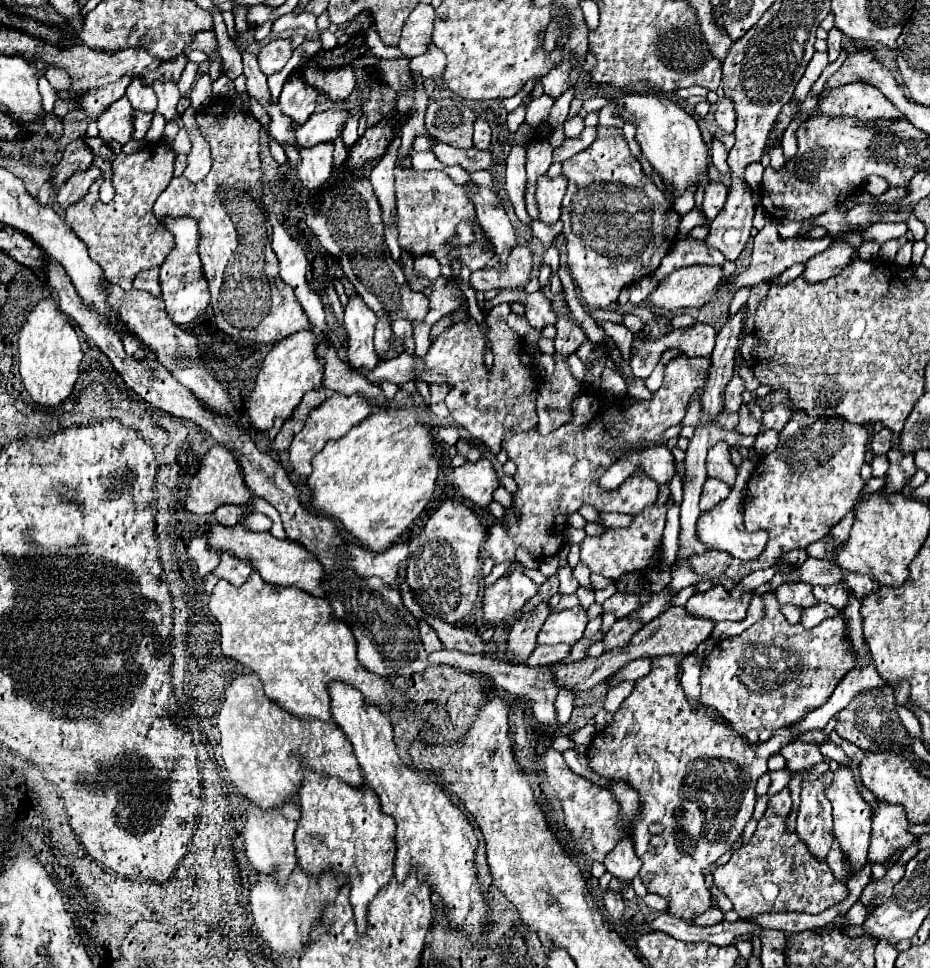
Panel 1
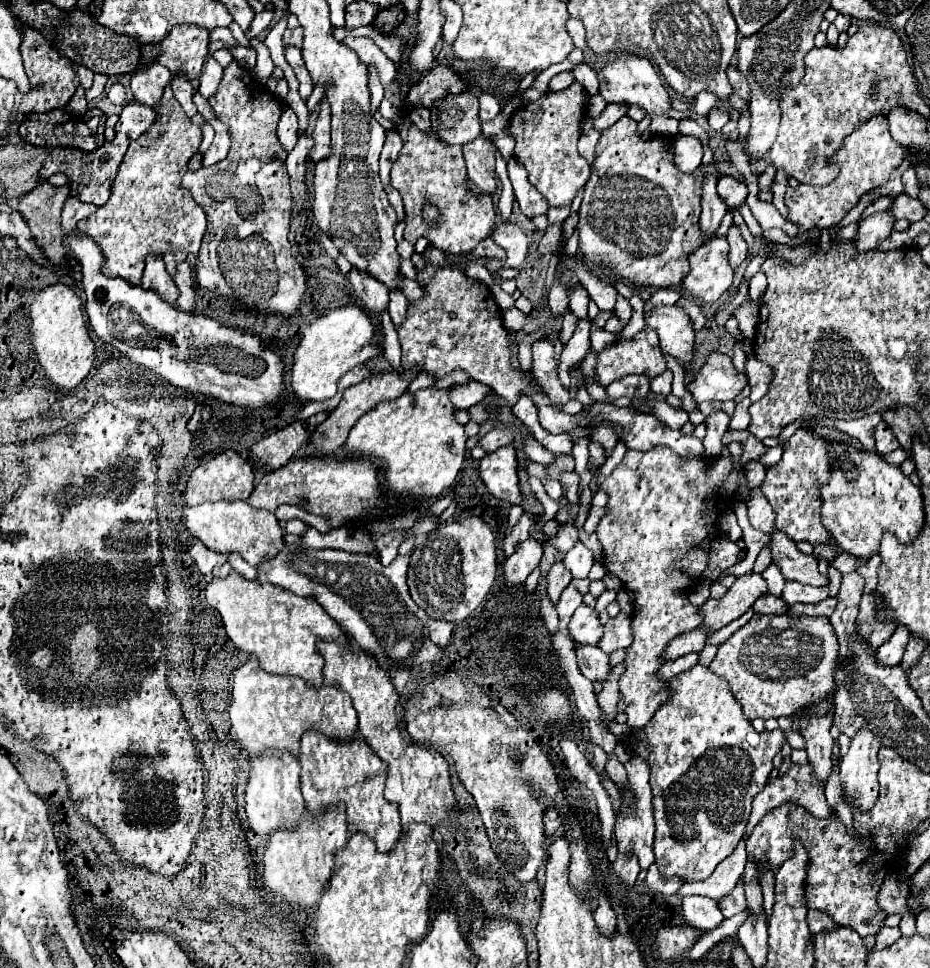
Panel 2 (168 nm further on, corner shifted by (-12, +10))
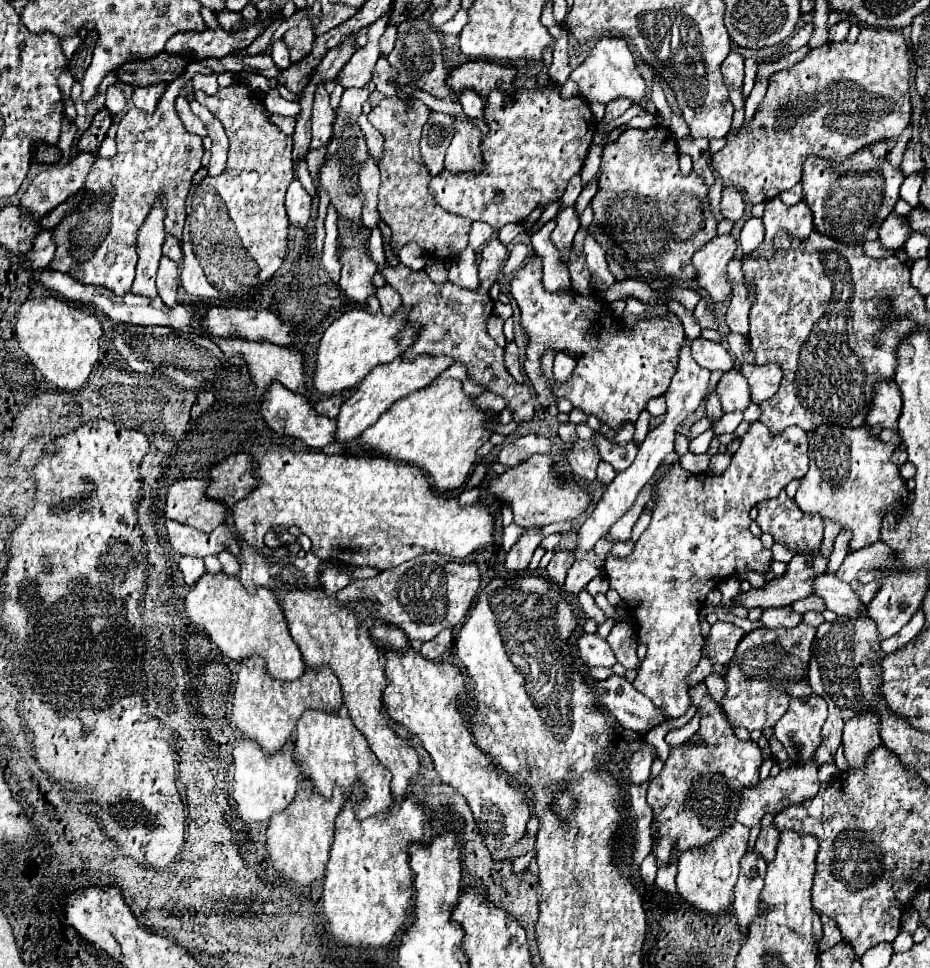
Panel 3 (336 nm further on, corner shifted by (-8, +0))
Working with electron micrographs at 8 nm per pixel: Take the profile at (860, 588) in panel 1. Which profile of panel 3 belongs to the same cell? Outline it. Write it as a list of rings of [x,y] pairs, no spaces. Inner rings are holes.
[[[857,582],[857,584],[855,584],[855,594],[859,596],[859,600],[861,600],[863,604],[869,604],[869,602],[873,600],[873,594],[875,594],[877,590],[879,590],[877,582],[869,582],[869,584]]]

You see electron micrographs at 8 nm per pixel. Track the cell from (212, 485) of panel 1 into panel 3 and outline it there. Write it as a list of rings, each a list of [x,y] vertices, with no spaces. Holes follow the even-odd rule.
[[[187,478],[175,482],[167,492],[165,514],[181,524],[195,526],[199,530],[213,530],[227,518],[227,508],[205,494],[209,486],[207,478]]]

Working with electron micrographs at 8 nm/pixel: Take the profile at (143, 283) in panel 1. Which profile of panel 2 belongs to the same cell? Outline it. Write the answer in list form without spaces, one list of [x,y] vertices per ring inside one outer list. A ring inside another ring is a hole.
[[[165,252],[163,262],[165,262],[165,266],[167,266],[167,272],[169,272],[171,276],[175,276],[175,266],[177,266],[179,262],[185,262],[185,258],[187,258],[185,252]]]

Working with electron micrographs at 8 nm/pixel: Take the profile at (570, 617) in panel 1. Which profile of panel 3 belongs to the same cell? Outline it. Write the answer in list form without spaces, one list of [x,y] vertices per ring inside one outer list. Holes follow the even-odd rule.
[[[583,632],[577,638],[577,654],[589,666],[611,668],[615,664],[615,656],[613,656],[609,644],[603,638],[599,638],[597,634]]]

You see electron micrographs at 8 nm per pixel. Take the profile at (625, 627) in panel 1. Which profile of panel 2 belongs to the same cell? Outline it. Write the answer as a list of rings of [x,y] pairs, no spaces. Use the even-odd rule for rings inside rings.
[[[749,436],[743,442],[743,452],[741,458],[735,460],[733,456],[729,458],[717,458],[717,460],[679,460],[679,456],[665,446],[655,446],[649,452],[637,452],[637,450],[627,450],[623,456],[621,464],[613,470],[613,474],[603,482],[603,490],[609,492],[609,508],[611,512],[599,522],[597,526],[597,536],[603,546],[603,562],[611,574],[615,574],[627,590],[635,594],[633,598],[633,616],[631,616],[631,628],[633,628],[633,644],[627,650],[625,658],[625,674],[619,678],[619,692],[623,696],[623,702],[627,706],[627,726],[635,732],[645,728],[645,724],[653,718],[653,712],[669,700],[673,694],[669,688],[667,680],[661,680],[659,668],[663,666],[663,654],[667,644],[681,636],[687,634],[703,622],[703,616],[697,606],[693,606],[687,598],[689,590],[699,584],[703,570],[709,564],[709,550],[711,542],[719,536],[719,520],[727,510],[733,510],[733,502],[729,496],[721,494],[723,484],[729,478],[729,472],[737,472],[737,490],[735,496],[741,496],[743,502],[749,500],[751,488],[747,486],[745,478],[745,468],[753,460],[761,460],[761,456],[767,452],[765,444],[757,440],[755,436]],[[715,500],[715,506],[709,506],[707,502]]]

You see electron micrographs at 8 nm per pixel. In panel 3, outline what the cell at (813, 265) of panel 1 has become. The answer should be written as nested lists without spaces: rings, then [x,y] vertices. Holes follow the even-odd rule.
[[[889,214],[883,220],[883,224],[879,226],[879,244],[887,250],[895,250],[905,244],[909,234],[911,234],[911,230],[909,230],[907,218],[897,216],[897,214]]]

